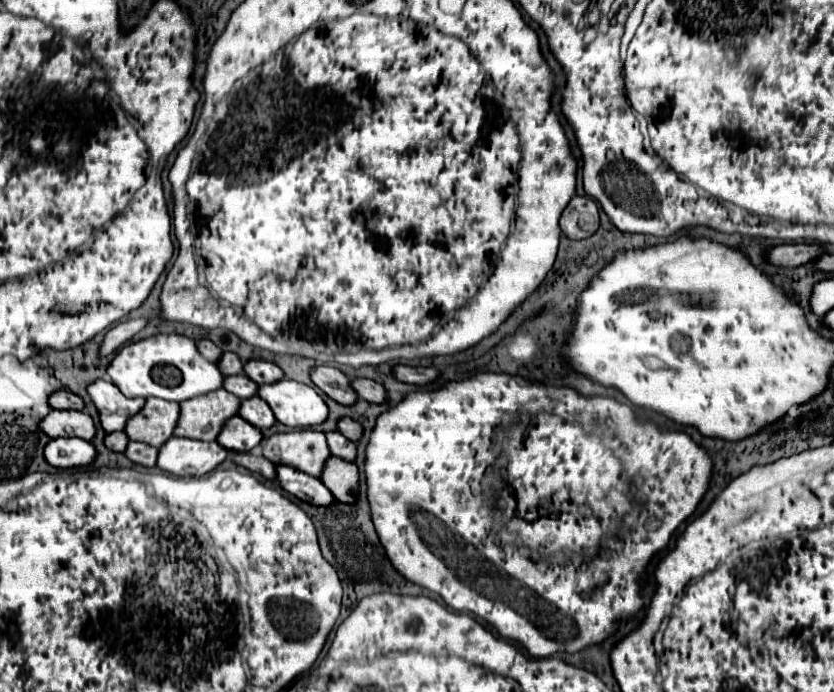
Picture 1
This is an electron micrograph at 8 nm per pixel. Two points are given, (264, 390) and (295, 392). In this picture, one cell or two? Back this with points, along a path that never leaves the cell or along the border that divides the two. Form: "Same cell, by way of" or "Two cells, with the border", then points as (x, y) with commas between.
Same cell, by way of (280, 389)

